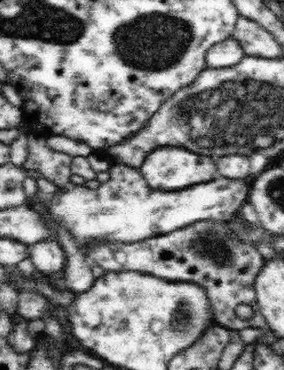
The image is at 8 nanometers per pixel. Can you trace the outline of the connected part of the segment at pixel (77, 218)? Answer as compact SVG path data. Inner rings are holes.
M29 135L28 137L28 157L23 163L26 170L33 169L42 173L43 177L52 181L58 187L58 195L50 197L48 201L48 209L44 209L44 215L52 221L56 221L58 225L64 227L72 234L75 244L79 246L82 252L89 250L90 246L99 242L117 242L117 243L136 243L166 232L174 231L176 228L186 227L188 224L197 222L198 220L222 219L228 223L232 223L236 211L248 201L248 191L250 189L250 179L211 179L204 183L190 184L181 190L158 190L158 188L150 187L148 180L142 176L141 168L134 166L126 166L126 164L118 163L109 167L110 178L108 181L101 183L98 189L88 189L82 185L74 185L70 181L70 166L66 163L66 153L58 152L50 149L44 137L36 137Z

